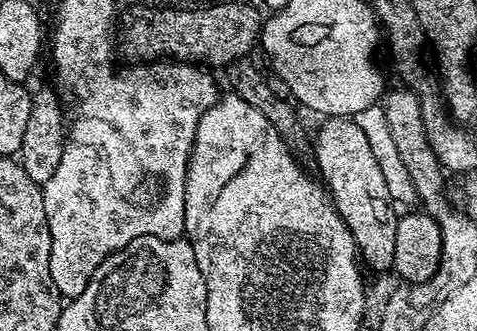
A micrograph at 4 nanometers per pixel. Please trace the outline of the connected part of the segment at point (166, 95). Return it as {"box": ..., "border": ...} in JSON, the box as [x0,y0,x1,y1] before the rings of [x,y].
{"box":[42,63,221,299],"border":[[[135,63],[132,69],[119,73],[116,77],[103,77],[100,81],[87,81],[83,85],[83,93],[89,100],[83,105],[83,117],[75,121],[75,126],[70,126],[69,140],[63,151],[63,161],[57,167],[50,181],[42,186],[43,202],[45,203],[45,215],[51,232],[51,258],[49,267],[53,275],[53,283],[57,287],[59,296],[64,299],[74,299],[85,291],[85,287],[91,282],[91,277],[97,271],[97,267],[103,264],[108,257],[118,254],[127,248],[137,237],[165,237],[179,239],[184,236],[185,230],[185,197],[187,195],[187,167],[191,164],[191,148],[195,145],[195,132],[199,126],[199,120],[203,118],[203,112],[211,109],[221,96],[221,90],[215,86],[212,74],[206,68],[194,63],[167,63],[164,69],[150,69],[150,64]]]}

